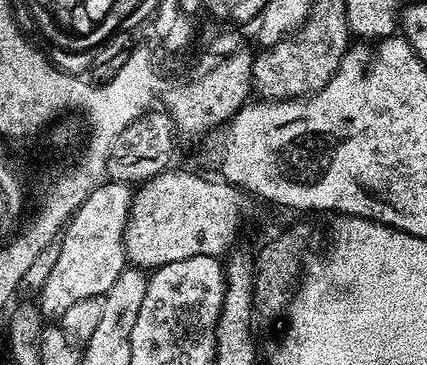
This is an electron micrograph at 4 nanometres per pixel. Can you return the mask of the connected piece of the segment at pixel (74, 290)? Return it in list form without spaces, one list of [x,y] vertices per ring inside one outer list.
[[[104,181],[100,187],[93,189],[93,193],[89,193],[86,201],[80,203],[62,234],[61,257],[37,295],[37,304],[44,316],[66,316],[67,310],[79,301],[107,294],[113,281],[117,281],[129,263],[123,238],[132,202],[133,191],[128,184]]]

